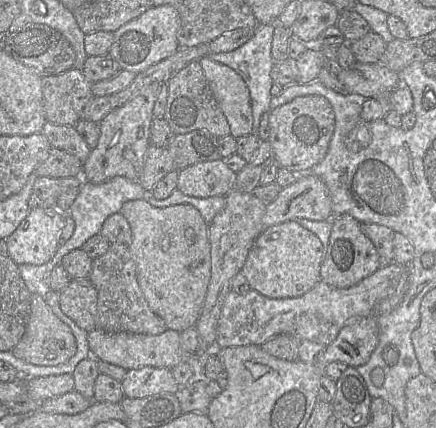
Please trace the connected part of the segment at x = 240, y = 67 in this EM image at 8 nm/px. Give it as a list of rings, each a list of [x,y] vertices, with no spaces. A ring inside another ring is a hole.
[[[273,23],[265,25],[257,25],[254,30],[253,36],[238,48],[228,52],[209,53],[205,55],[208,56],[208,58],[213,61],[223,63],[231,67],[245,81],[250,94],[250,101],[251,101],[252,115],[253,115],[252,134],[254,134],[255,136],[257,136],[258,134],[261,116],[263,115],[263,113],[271,111],[270,100],[272,96],[270,90],[273,81],[270,72],[274,65],[271,55],[273,32],[274,32]]]

